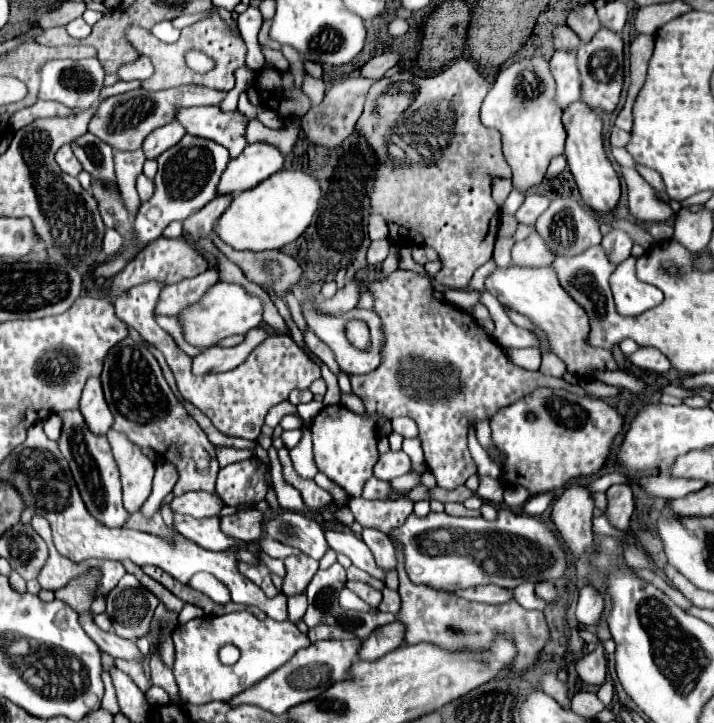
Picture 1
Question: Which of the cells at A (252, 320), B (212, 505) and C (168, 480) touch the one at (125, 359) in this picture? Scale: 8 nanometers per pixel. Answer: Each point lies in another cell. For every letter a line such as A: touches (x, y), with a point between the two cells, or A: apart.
A: apart
B: touches (196, 490)
C: touches (175, 467)

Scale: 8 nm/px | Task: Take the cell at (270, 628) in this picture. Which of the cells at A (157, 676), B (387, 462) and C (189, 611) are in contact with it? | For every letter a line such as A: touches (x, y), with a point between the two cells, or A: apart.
A: touches (175, 683)
B: apart
C: touches (191, 619)

